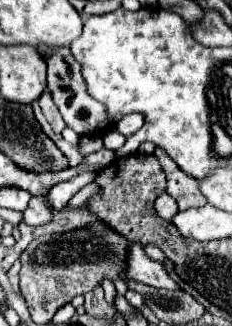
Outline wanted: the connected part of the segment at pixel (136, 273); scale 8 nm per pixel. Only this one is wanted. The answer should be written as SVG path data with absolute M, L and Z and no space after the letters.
M130 244L130 266L126 276L154 288L168 288L168 290L178 288L178 284L168 276L164 264L150 260L138 244Z

